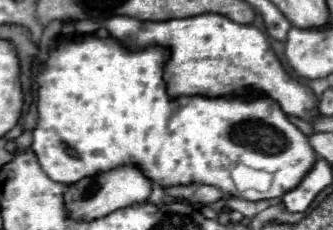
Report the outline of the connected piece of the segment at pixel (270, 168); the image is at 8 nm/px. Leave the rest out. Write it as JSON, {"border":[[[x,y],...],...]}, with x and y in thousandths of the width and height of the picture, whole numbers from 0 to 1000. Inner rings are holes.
{"border":[[[246,157],[246,165],[204,165],[204,174],[180,174],[156,226],[150,226],[150,252],[138,270],[138,304],[114,330],[114,548],[102,565],[102,617],[96,617],[96,652],[108,661],[114,678],[114,704],[126,722],[126,739],[168,791],[186,791],[186,800],[222,800],[258,765],[276,765],[282,748],[318,748],[354,713],[414,713],[438,765],[450,765],[450,783],[462,783],[468,800],[486,800],[486,809],[523,809],[523,800],[577,800],[577,791],[595,791],[595,800],[631,800],[631,809],[649,809],[661,826],[673,826],[679,843],[691,852],[715,852],[715,861],[739,861],[739,870],[793,870],[793,861],[841,861],[853,852],[859,835],[871,835],[877,817],[889,817],[907,774],[931,748],[931,730],[949,713],[949,661],[943,643],[931,635],[925,617],[925,591],[913,591],[865,513],[859,496],[841,478],[841,461],[811,435],[811,426],[757,426],[757,435],[739,435],[739,426],[715,426],[715,417],[691,417],[691,426],[619,426],[619,417],[577,417],[577,426],[535,426],[535,435],[511,435],[498,417],[498,365],[486,348],[486,296],[492,296],[492,270],[505,261],[505,217],[498,209],[432,209],[420,226],[396,226],[396,217],[378,217],[366,209],[342,165],[324,165],[324,174],[300,174],[288,157]],[[691,713],[739,713],[763,739],[793,739],[793,748],[811,748],[823,765],[823,800],[805,835],[769,835],[769,826],[739,826],[739,835],[715,835],[697,800],[697,774],[691,774]]]}

